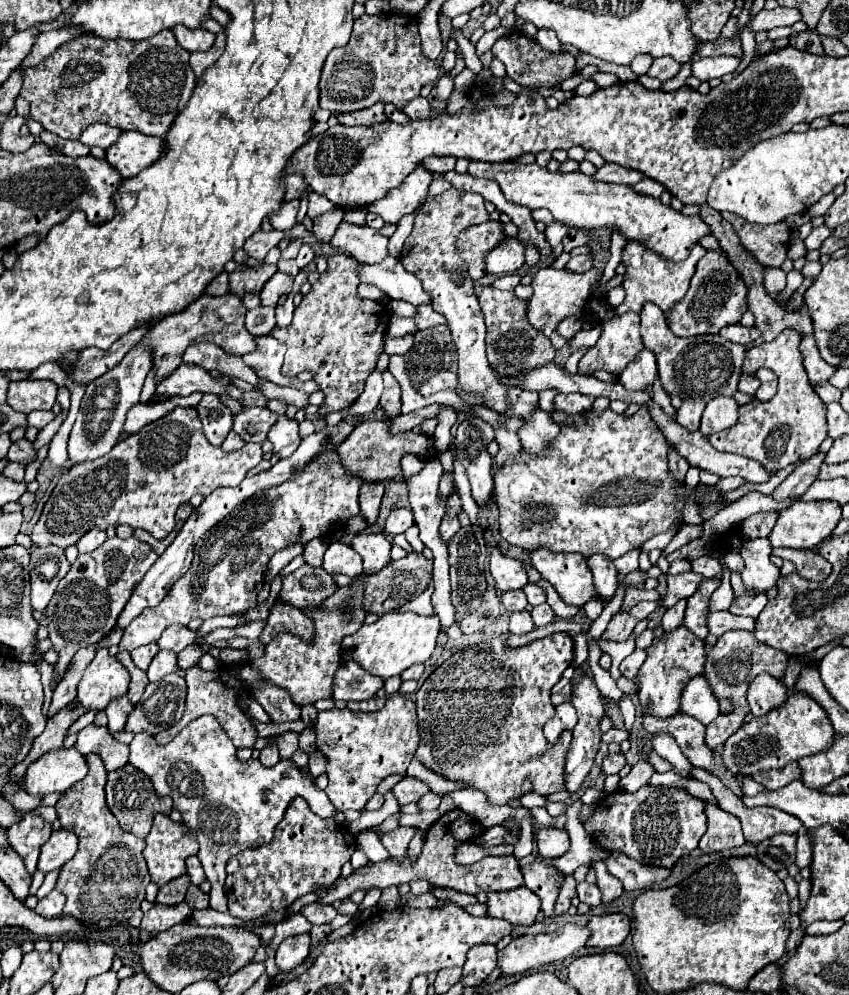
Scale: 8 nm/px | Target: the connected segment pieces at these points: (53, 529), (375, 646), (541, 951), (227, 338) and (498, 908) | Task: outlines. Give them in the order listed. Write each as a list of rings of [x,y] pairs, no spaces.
[[[175,408],[161,420],[147,424],[139,434],[123,438],[119,444],[115,444],[115,448],[111,448],[111,452],[107,452],[107,456],[87,464],[75,464],[69,470],[65,470],[55,490],[51,492],[39,522],[33,528],[31,540],[35,546],[55,544],[59,548],[67,548],[73,546],[91,528],[107,530],[109,526],[121,524],[127,524],[133,530],[143,528],[157,540],[165,540],[167,534],[175,528],[175,510],[179,508],[179,504],[191,500],[191,496],[195,494],[209,496],[215,488],[237,486],[245,478],[247,470],[257,466],[261,458],[261,444],[245,444],[241,450],[229,454],[217,446],[211,446],[203,436],[197,410]]]
[[[387,612],[373,624],[363,624],[359,632],[345,636],[341,640],[341,648],[359,662],[369,674],[375,674],[383,680],[391,676],[399,676],[413,664],[425,662],[431,658],[435,650],[435,640],[439,634],[439,618],[419,616],[413,612]]]
[[[565,924],[559,930],[551,932],[551,934],[537,934],[537,936],[521,936],[509,942],[507,948],[499,950],[499,968],[503,970],[503,974],[521,974],[527,972],[531,968],[541,968],[545,964],[557,962],[557,960],[565,960],[567,956],[577,954],[581,948],[585,948],[587,940],[591,936],[591,930],[585,926],[577,926],[577,924]]]
[[[225,294],[225,296],[201,296],[199,300],[195,300],[195,304],[191,304],[191,308],[185,308],[183,312],[177,312],[175,316],[167,316],[161,322],[157,322],[141,340],[151,346],[157,380],[167,378],[179,366],[181,356],[189,344],[211,340],[225,352],[237,356],[253,352],[257,348],[255,336],[245,330],[243,320],[245,320],[245,306],[241,298],[235,294]]]
[[[521,886],[509,892],[489,892],[485,906],[491,918],[503,918],[513,926],[531,926],[539,914],[541,900]]]

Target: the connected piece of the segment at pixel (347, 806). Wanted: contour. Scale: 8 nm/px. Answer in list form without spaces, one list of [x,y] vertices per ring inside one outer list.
[[[393,694],[387,698],[385,706],[377,712],[353,712],[349,708],[333,708],[319,712],[317,716],[319,726],[315,726],[317,734],[317,748],[327,758],[327,776],[329,784],[325,788],[325,794],[329,796],[331,804],[337,810],[363,810],[367,800],[377,792],[377,786],[383,778],[389,774],[405,772],[409,762],[415,756],[415,748],[419,746],[419,734],[417,734],[417,714],[415,714],[415,702],[403,700],[401,694]]]

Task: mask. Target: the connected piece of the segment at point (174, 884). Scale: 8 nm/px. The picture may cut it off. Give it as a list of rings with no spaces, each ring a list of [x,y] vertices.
[[[181,876],[179,880],[171,880],[171,884],[165,884],[163,888],[159,888],[159,894],[155,898],[157,904],[179,904],[185,898],[185,892],[189,888],[189,876]]]

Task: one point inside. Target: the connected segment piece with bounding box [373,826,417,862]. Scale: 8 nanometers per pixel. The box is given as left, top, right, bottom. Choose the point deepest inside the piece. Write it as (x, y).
(396, 841)

